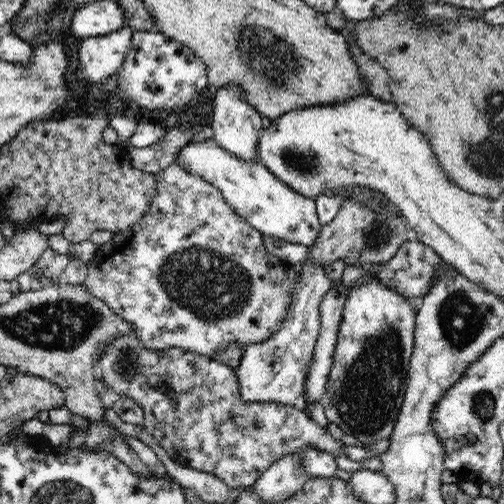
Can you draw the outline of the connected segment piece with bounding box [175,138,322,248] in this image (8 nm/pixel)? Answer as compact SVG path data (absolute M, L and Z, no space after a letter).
M211 138L203 142L187 143L177 152L175 163L192 169L210 184L216 184L229 205L262 235L284 239L288 243L301 244L308 248L312 247L319 237L322 226L315 199L302 196L300 192L278 180L259 160L239 159Z

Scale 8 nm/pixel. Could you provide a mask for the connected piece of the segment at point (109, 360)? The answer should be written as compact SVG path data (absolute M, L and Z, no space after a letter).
M136 333L129 335L116 335L101 352L100 360L95 368L95 380L100 380L104 387L110 388L119 394L119 396L127 396L136 401L143 410L144 427L154 436L158 444L163 448L164 457L172 459L175 463L183 467L193 468L195 471L202 471L205 473L212 473L218 478L221 478L229 488L244 489L252 487L253 484L260 478L260 475L274 462L281 459L290 453L296 453L300 448L306 448L307 445L313 445L313 448L320 448L322 452L328 452L335 456L340 456L342 450L345 448L341 442L336 440L326 429L322 429L316 421L309 415L308 412L301 409L298 404L286 405L274 401L246 401L244 396L241 396L240 384L238 374L218 361L211 361L205 356L193 352L170 352L162 354L162 351L154 349L146 349L142 346L142 341L138 339Z

